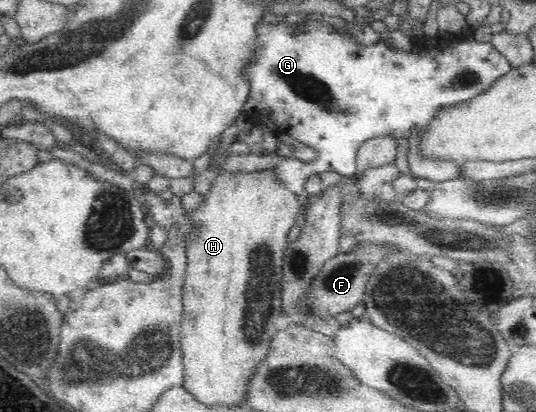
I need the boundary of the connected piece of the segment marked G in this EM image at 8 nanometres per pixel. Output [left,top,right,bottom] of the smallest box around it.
[241,16,513,211]

